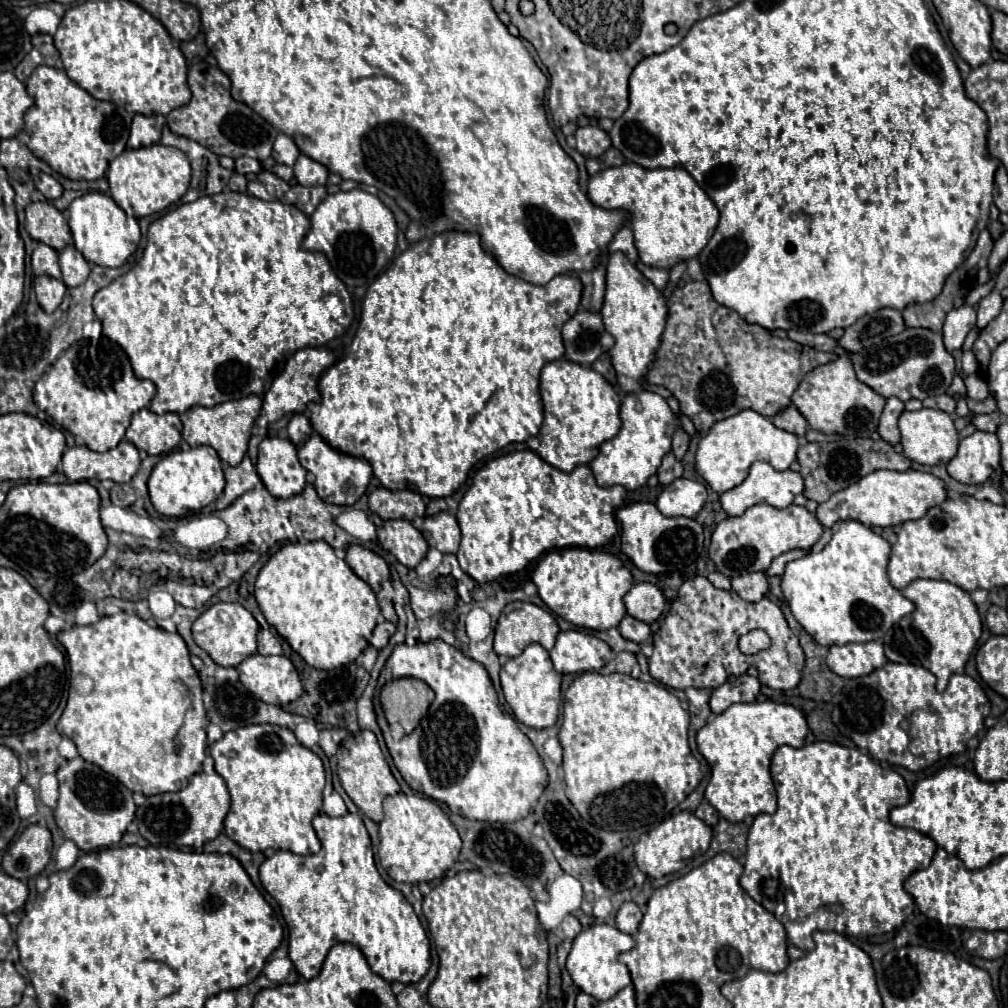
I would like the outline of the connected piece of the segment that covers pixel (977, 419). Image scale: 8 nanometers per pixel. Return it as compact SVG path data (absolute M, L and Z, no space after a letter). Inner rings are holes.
M988 413L988 415L972 415L972 425L978 429L978 431L988 431L988 433L994 433L1002 421L1002 415L1000 413Z

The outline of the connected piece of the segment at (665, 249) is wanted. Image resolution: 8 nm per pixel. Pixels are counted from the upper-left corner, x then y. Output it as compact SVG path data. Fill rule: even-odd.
M624 163L620 167L598 171L590 177L588 199L602 209L628 211L632 215L630 227L634 231L640 261L658 269L670 269L678 261L696 257L718 225L716 205L692 175L680 167L644 169L636 163Z

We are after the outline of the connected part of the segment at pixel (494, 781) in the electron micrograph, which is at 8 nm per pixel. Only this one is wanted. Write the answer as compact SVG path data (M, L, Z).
M430 641L430 643L416 643L414 647L408 647L406 643L398 645L386 667L390 667L392 677L418 677L426 681L434 693L436 699L430 707L430 713L426 715L422 727L416 727L410 735L406 735L402 741L394 741L390 735L390 727L382 717L380 707L378 711L378 725L384 733L388 751L394 759L396 769L400 771L402 779L410 785L410 789L446 803L452 813L464 815L466 819L476 821L492 821L492 823L514 823L524 819L534 805L538 803L542 791L548 785L548 773L546 767L530 743L530 739L518 729L516 721L510 715L504 715L498 705L498 695L492 687L492 681L484 669L484 665L476 663L474 659L468 659L462 655L456 647L444 643L444 641Z

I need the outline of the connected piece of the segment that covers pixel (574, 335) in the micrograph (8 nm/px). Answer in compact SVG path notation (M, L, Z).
M578 309L576 315L564 323L562 339L566 347L564 357L580 365L592 365L600 353L614 345L612 335L604 329L602 317L584 309Z

